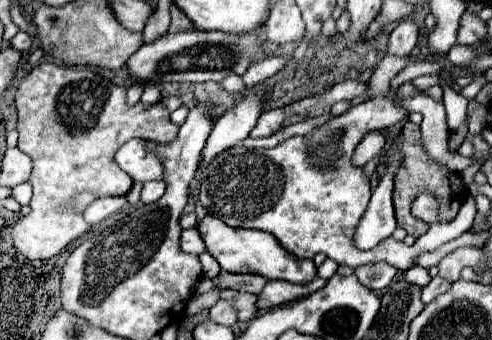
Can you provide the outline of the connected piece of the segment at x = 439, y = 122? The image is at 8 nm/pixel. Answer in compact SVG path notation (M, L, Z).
M391 89L389 93L385 93L385 97L393 99L407 113L423 115L423 123L421 123L423 145L425 145L429 157L435 159L439 165L461 173L463 169L467 169L475 163L473 159L461 157L459 153L449 153L449 147L447 147L449 129L447 129L447 121L445 121L445 107L437 105L437 101L431 99L427 95L427 91L417 89L417 95L403 97L399 89Z

